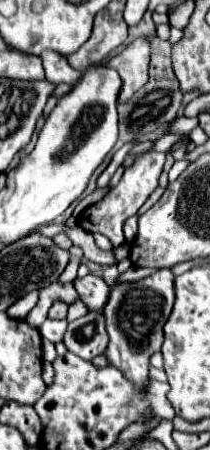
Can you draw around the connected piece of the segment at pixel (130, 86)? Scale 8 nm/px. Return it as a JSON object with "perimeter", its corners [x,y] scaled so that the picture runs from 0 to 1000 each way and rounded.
{"perimeter":[[[738,73],[719,82],[662,82],[633,96],[614,96],[586,113],[567,113],[557,122],[538,122],[500,149],[529,149],[567,162],[586,189],[557,216],[557,229],[595,229],[614,216],[633,216],[700,180],[700,153],[710,153],[710,131],[719,131],[719,87],[738,82]]]}

